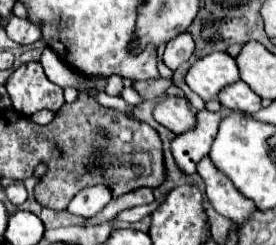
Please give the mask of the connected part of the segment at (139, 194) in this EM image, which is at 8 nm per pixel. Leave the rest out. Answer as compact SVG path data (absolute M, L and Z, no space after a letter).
M138 188L134 192L128 192L128 194L122 194L118 198L114 198L104 210L100 210L88 224L102 224L114 216L118 216L122 210L128 210L128 208L134 208L134 206L142 206L142 204L152 204L156 198L154 198L154 192L152 188Z

